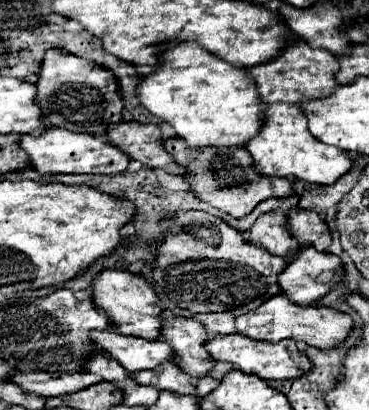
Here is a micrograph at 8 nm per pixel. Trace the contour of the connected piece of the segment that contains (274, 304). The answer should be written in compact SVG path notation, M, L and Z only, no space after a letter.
M277 294L265 304L261 304L255 312L247 312L237 318L237 330L243 336L249 336L253 340L265 340L265 342L279 342L285 338L291 338L295 342L305 342L307 346L329 350L339 346L347 340L349 332L353 330L353 320L349 314L343 314L339 310L327 308L327 306L299 306L295 302L289 302L285 294Z

